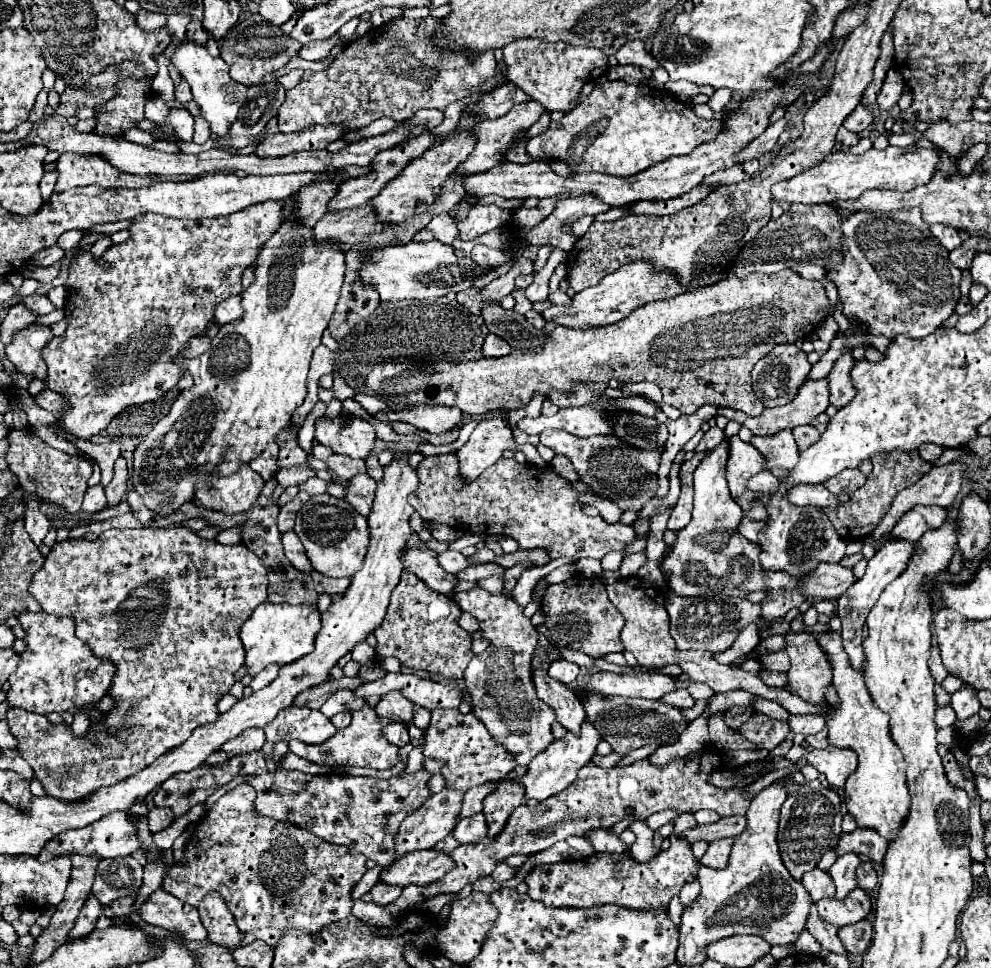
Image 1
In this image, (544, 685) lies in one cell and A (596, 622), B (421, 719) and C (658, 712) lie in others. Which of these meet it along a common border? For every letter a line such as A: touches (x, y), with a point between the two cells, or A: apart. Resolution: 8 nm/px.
A: apart
B: apart
C: touches (583, 707)

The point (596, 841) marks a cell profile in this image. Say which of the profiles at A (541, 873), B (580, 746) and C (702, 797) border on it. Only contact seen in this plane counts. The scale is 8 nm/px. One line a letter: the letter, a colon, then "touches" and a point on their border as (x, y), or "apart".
A: touches (612, 853)
B: apart
C: touches (596, 826)

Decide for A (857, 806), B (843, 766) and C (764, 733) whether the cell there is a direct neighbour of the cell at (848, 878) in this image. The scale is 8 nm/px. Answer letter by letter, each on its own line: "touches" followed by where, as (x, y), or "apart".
A: apart
B: apart
C: apart

